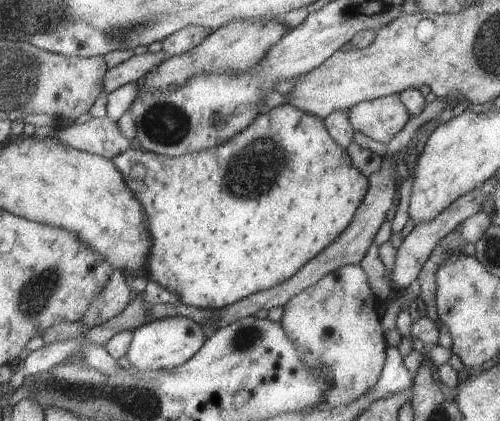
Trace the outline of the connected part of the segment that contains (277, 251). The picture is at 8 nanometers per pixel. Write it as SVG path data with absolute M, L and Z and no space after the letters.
M280 105L268 113L259 114L244 130L230 140L206 150L185 154L179 157L159 155L144 149L128 149L116 155L112 162L116 165L135 193L143 208L147 226L150 228L151 249L145 266L146 277L173 292L181 303L204 310L217 311L230 306L251 294L265 291L274 285L283 283L294 276L307 262L331 245L352 222L357 208L369 189L369 178L364 176L351 161L346 149L343 149L330 136L324 119L302 112L292 105Z

